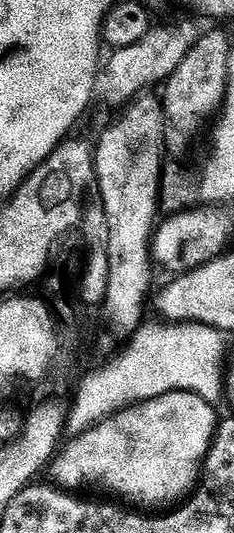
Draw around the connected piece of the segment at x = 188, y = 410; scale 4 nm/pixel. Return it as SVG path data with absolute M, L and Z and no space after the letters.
M187 390L171 391L159 398L137 403L89 427L85 433L72 437L67 442L68 446L64 445L53 459L54 485L67 492L100 490L103 494L112 494L115 497L112 499L132 502L135 505L132 507L135 508L167 506L175 501L178 503L186 499L200 481L203 464L207 461L207 454L217 433L215 411L216 407L205 401L201 395Z

